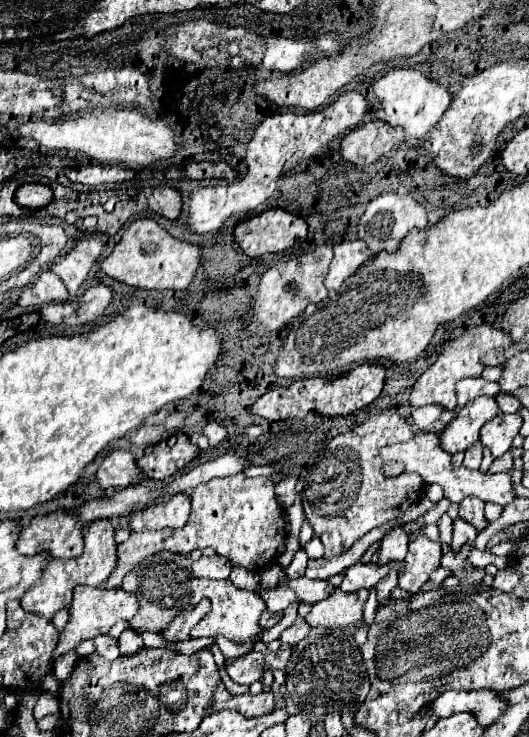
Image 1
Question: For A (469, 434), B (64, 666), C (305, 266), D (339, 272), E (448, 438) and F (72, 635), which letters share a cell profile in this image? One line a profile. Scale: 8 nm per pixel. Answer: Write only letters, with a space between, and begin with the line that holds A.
A E
B
C
D
F

